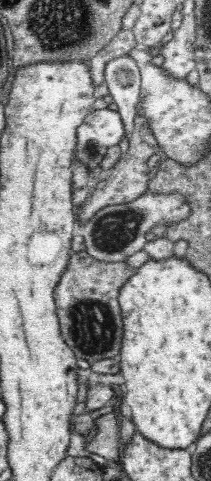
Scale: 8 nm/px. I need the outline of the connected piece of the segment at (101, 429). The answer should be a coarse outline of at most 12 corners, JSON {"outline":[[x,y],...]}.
{"outline":[[114,411],[94,424],[85,449],[106,460],[120,458],[120,425]]}

